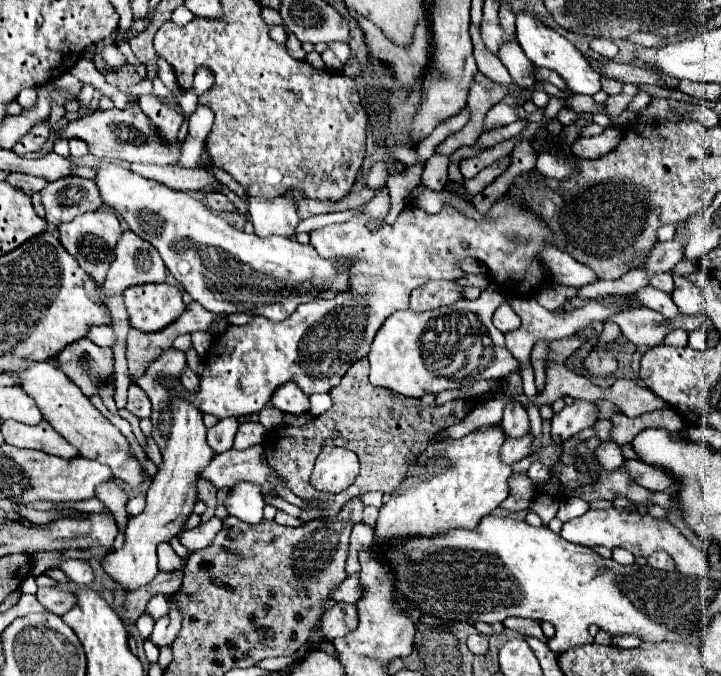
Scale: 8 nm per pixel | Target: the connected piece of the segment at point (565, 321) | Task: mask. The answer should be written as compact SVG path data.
M527 296L527 298L511 298L509 304L521 316L521 328L511 330L511 332L505 332L505 344L507 344L507 350L521 362L523 393L527 394L529 398L537 394L534 370L530 362L531 350L533 350L533 346L537 342L549 340L549 338L557 338L559 340L559 338L573 336L573 334L589 328L593 322L605 322L607 316L619 312L617 306L611 306L611 304L605 304L605 302L597 302L597 300L591 300L583 308L577 308L573 312L551 312L551 310L545 310L533 296Z

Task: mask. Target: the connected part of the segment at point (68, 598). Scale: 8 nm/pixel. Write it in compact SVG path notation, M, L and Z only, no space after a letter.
M39 588L37 598L49 612L57 616L63 616L65 612L69 612L69 608L77 604L77 596L61 588Z

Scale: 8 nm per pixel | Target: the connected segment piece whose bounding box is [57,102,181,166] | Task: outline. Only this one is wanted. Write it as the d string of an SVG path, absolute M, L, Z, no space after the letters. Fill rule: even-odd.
M131 104L129 108L125 110L99 110L91 116L85 116L81 120L73 120L73 122L67 122L57 138L79 138L79 140L87 140L89 144L89 152L93 156L99 156L99 158L109 158L109 160L119 160L119 162L125 162L125 164L131 164L131 162L153 162L153 164L177 164L179 156L181 156L181 144L175 142L175 144L161 144L161 140L157 138L157 132L153 132L151 128L151 122L145 118L145 114L141 112L139 104Z

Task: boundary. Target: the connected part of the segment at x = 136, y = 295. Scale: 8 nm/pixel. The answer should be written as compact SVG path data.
M139 284L125 290L129 326L141 332L159 332L185 310L181 292L169 284Z

